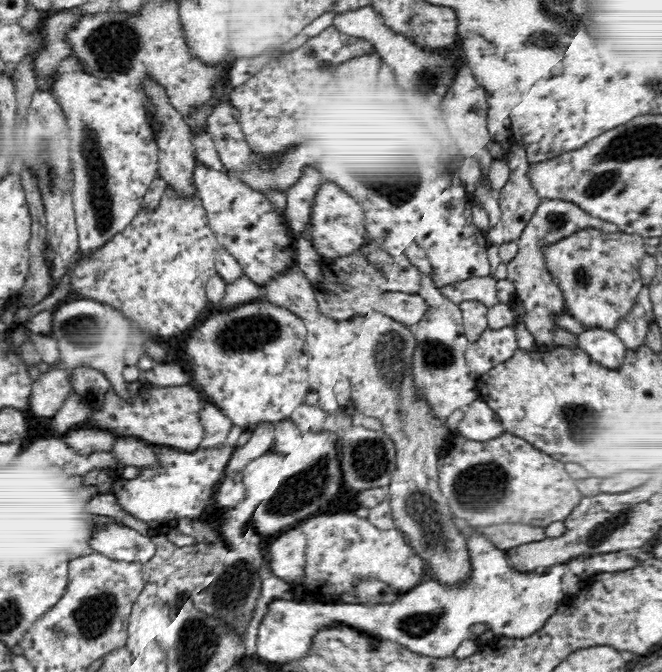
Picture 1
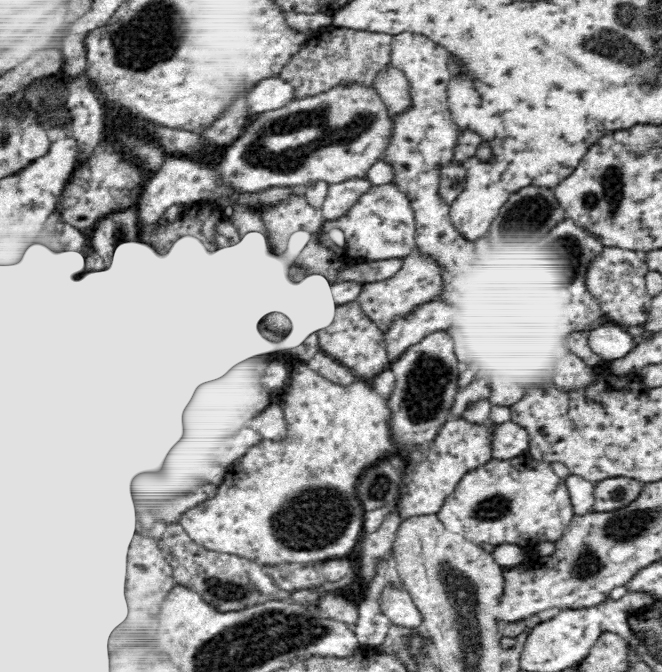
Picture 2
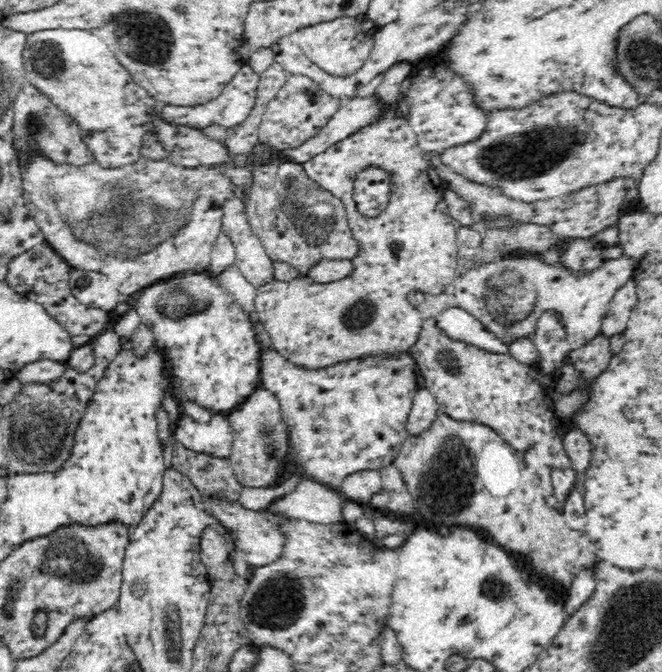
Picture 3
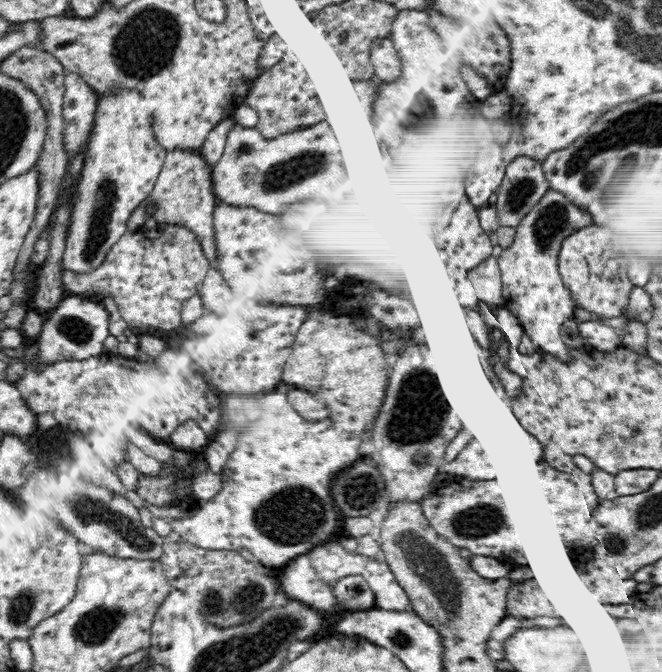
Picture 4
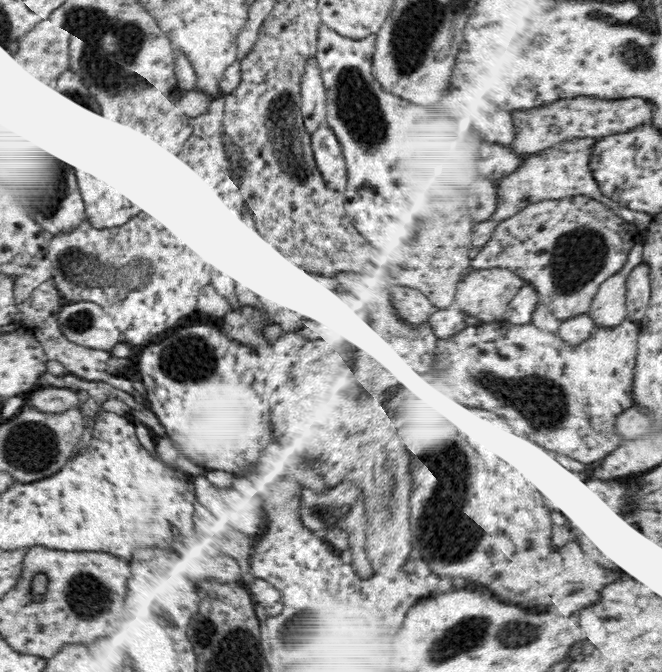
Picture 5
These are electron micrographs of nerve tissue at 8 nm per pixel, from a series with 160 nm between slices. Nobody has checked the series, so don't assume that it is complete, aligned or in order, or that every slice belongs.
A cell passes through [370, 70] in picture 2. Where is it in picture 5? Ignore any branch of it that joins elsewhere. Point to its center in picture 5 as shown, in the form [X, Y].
[285, 202]

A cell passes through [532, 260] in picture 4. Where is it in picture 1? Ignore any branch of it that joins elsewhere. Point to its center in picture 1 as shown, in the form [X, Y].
[552, 220]

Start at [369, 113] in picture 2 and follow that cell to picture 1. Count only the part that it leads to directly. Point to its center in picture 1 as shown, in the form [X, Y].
[258, 173]

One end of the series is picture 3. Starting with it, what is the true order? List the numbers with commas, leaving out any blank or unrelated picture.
3, 5, 1, 4, 2

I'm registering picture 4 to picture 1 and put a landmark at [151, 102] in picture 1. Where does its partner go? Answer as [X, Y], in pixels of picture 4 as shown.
[166, 98]

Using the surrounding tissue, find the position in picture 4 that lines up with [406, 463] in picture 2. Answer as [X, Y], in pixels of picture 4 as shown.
[402, 477]

